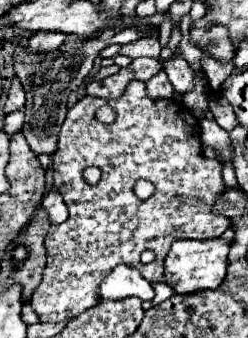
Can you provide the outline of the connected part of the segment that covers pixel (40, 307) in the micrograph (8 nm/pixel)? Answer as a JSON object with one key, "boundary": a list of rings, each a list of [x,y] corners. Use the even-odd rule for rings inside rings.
{"boundary":[[[130,82],[126,92],[118,100],[102,100],[98,96],[84,96],[76,106],[68,110],[66,122],[60,130],[58,150],[52,158],[54,184],[60,190],[70,216],[64,224],[52,226],[46,236],[48,262],[44,276],[36,292],[32,294],[32,308],[40,316],[40,322],[60,322],[68,316],[78,316],[86,308],[98,304],[98,286],[104,276],[118,264],[130,264],[138,268],[148,282],[162,282],[164,258],[170,252],[174,240],[210,240],[220,238],[230,226],[228,218],[212,214],[212,206],[224,192],[222,164],[218,160],[208,160],[202,156],[202,142],[198,132],[198,118],[186,110],[184,104],[176,100],[152,100],[146,96],[144,82]],[[104,104],[116,108],[118,116],[114,124],[100,124],[96,120],[96,110]],[[86,166],[98,166],[102,170],[102,180],[96,186],[84,182],[82,172]],[[136,180],[148,180],[156,186],[156,194],[150,200],[138,200],[134,194]],[[152,250],[156,254],[154,262],[142,264],[140,254]]]}

